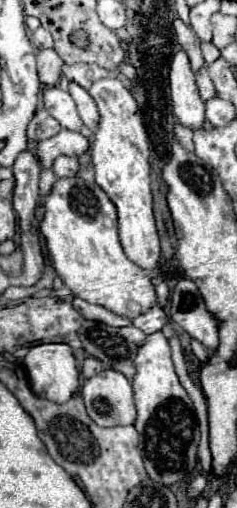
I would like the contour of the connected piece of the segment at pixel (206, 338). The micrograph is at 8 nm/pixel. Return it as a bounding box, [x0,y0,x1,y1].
[169,278,219,352]

